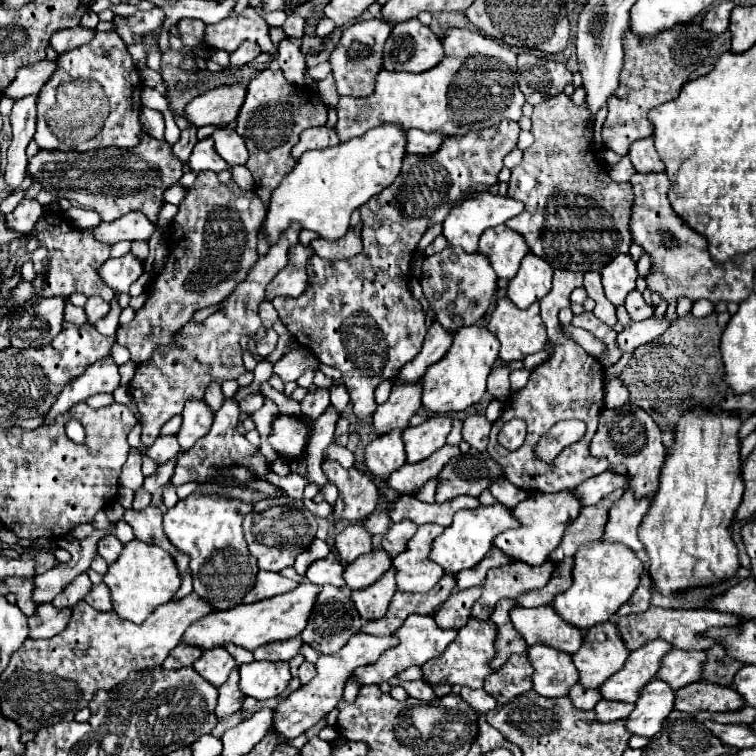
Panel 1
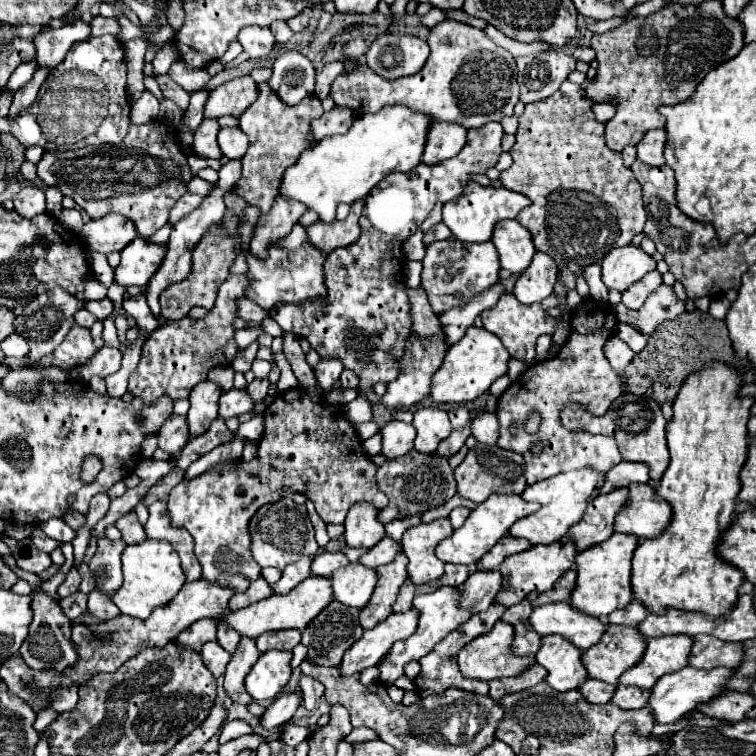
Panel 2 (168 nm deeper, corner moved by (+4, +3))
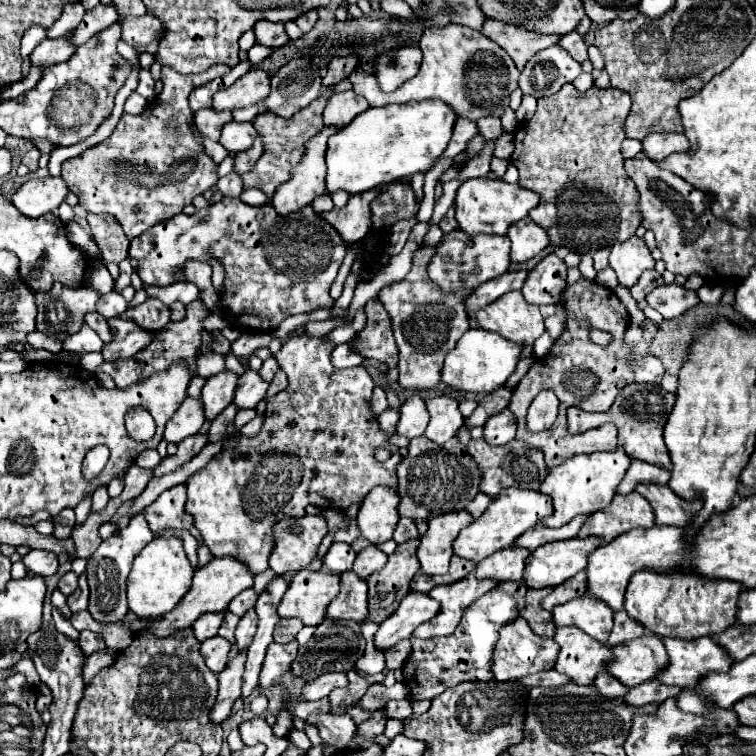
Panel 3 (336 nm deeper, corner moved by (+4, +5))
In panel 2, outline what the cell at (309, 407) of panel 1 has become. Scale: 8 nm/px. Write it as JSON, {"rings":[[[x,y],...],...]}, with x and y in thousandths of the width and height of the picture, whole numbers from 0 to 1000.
{"rings":[[[425,474],[425,479],[417,484],[417,497],[422,503],[422,508],[435,516],[440,511],[440,505],[451,497],[454,492],[454,479],[443,476],[443,474]]]}

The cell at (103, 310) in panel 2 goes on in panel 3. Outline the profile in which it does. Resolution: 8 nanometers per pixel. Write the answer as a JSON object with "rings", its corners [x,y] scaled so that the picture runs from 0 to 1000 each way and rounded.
{"rings":[[[142,386],[134,389],[128,397],[128,413],[139,421],[149,421],[157,418],[157,413],[163,413],[163,407],[168,407],[165,394],[157,386]]]}

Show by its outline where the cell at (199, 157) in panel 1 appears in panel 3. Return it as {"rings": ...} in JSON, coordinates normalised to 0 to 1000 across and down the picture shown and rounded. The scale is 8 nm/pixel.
{"rings":[[[274,143],[274,146],[258,148],[258,151],[255,151],[255,159],[258,159],[261,169],[263,169],[274,183],[279,183],[279,185],[287,188],[295,164],[306,161],[308,153],[306,153],[306,148],[284,148],[284,146]]]}

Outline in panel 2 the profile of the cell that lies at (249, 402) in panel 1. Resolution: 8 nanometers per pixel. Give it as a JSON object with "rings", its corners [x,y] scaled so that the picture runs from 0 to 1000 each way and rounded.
{"rings":[[[337,500],[329,511],[327,511],[327,516],[329,516],[329,521],[332,521],[332,526],[340,532],[340,529],[348,529],[351,524],[353,524],[353,513],[356,513],[356,503],[343,503],[343,500]]]}

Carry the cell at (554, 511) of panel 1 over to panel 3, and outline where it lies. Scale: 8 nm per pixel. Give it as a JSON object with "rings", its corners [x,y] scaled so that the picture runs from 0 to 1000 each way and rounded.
{"rings":[[[821,590],[811,598],[784,598],[784,601],[766,601],[742,616],[731,619],[724,632],[716,638],[713,651],[721,651],[731,659],[731,680],[716,688],[716,696],[739,698],[750,693],[755,685],[766,680],[782,680],[790,675],[803,672],[813,656],[816,640],[824,635],[829,619],[835,614],[835,606],[821,595]]]}

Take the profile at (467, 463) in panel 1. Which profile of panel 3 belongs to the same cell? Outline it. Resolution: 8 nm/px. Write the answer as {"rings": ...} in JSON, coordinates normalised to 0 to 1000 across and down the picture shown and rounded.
{"rings":[[[634,579],[634,582],[620,585],[618,598],[623,601],[631,619],[639,624],[634,648],[642,651],[649,659],[655,659],[665,646],[676,646],[676,643],[692,646],[692,648],[710,648],[713,640],[724,630],[721,611],[718,611],[718,598],[713,598],[713,593],[702,593],[697,587],[687,587],[684,582],[679,582],[668,590],[647,590],[644,585],[639,585]]]}

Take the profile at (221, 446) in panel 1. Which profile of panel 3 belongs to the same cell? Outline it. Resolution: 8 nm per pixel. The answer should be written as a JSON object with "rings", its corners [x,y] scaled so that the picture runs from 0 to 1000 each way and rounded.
{"rings":[[[324,489],[324,495],[316,497],[308,534],[313,534],[313,540],[340,540],[340,534],[351,526],[353,513],[356,508],[345,503],[337,489]]]}

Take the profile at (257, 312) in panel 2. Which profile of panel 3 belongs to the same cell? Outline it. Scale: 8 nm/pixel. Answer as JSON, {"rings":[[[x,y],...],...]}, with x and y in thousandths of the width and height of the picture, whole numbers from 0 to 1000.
{"rings":[[[337,249],[321,251],[321,257],[319,257],[319,265],[321,265],[324,270],[329,270],[329,272],[351,272],[351,270],[356,267],[356,262],[353,262],[348,254],[337,251]]]}

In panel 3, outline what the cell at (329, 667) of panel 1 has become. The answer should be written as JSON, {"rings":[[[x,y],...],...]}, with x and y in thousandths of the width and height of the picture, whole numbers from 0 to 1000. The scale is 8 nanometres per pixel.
{"rings":[[[541,786],[515,817],[501,825],[501,833],[493,844],[496,860],[509,862],[533,844],[544,844],[546,833],[570,820],[581,810],[581,796],[565,786]]]}

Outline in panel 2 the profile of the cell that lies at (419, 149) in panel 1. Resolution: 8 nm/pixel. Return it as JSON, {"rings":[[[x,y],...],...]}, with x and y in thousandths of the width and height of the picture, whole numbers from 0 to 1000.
{"rings":[[[573,161],[565,180],[560,214],[565,220],[583,217],[586,212],[594,212],[602,204],[607,204],[615,188],[618,188],[618,169],[602,161]]]}

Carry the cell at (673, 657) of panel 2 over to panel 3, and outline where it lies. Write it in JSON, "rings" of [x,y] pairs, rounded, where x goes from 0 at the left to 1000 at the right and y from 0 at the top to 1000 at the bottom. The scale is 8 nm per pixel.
{"rings":[[[877,841],[874,849],[885,865],[885,878],[866,894],[866,899],[882,907],[906,910],[919,905],[935,889],[962,889],[970,878],[938,841],[919,847]]]}

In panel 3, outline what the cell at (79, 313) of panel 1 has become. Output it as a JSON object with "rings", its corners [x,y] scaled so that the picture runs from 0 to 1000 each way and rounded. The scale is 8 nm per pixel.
{"rings":[[[120,413],[112,418],[112,429],[118,429],[134,447],[136,452],[147,450],[147,439],[144,439],[144,431],[142,431],[142,423],[136,418],[131,418],[128,413]]]}

